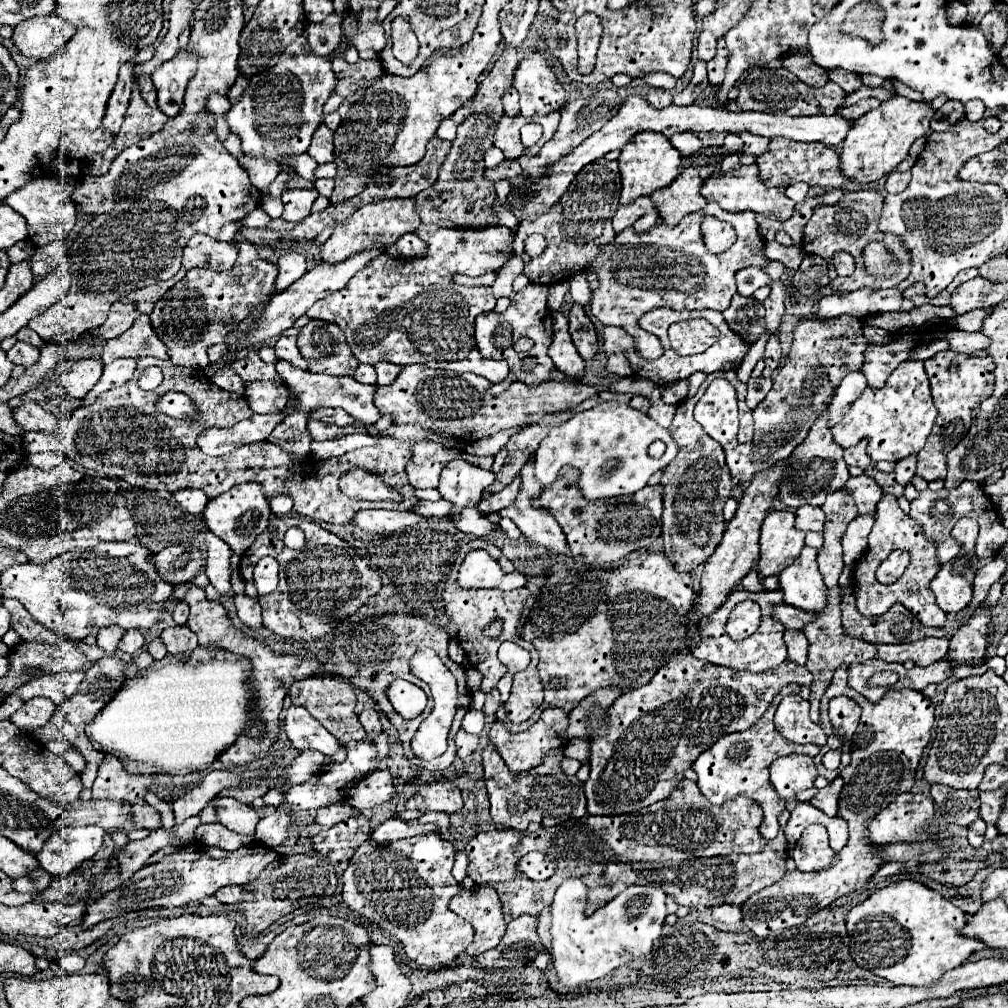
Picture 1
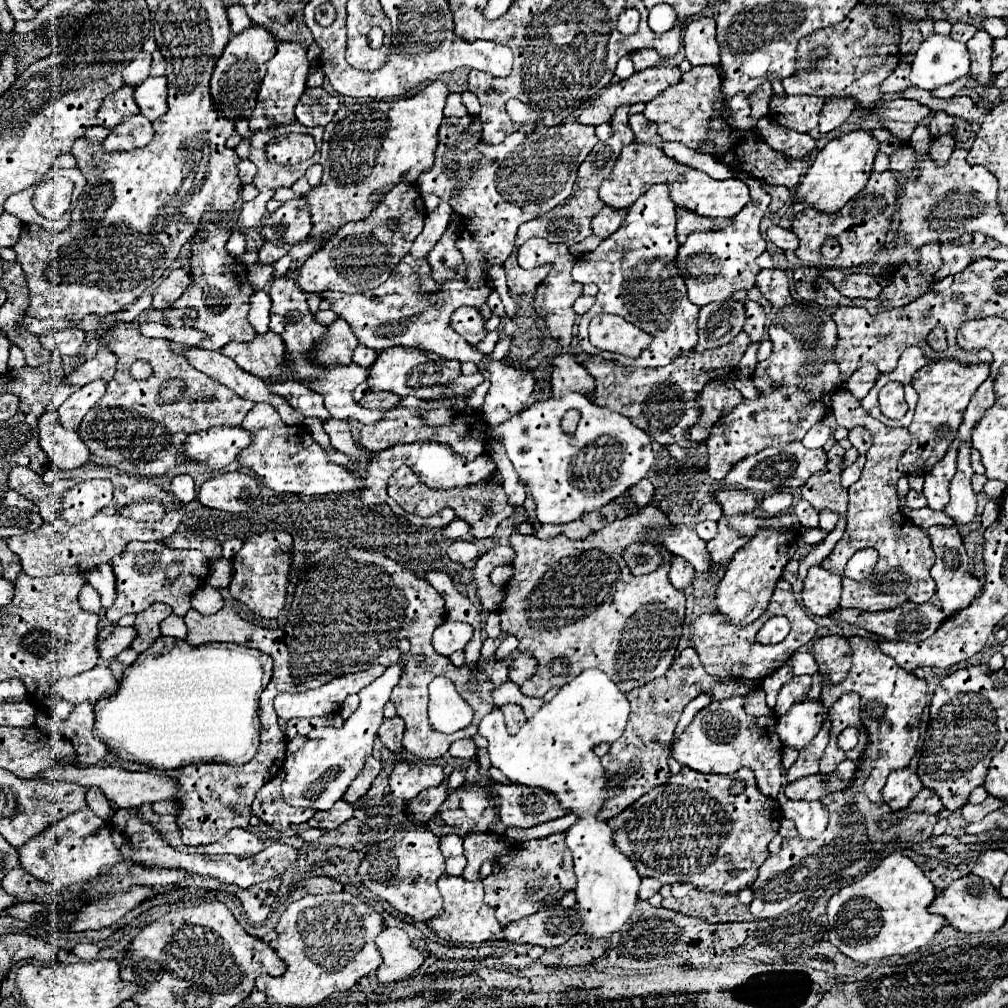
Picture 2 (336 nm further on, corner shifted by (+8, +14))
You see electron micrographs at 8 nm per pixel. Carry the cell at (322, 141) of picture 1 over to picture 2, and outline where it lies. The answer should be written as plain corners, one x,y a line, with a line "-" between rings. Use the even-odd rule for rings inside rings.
306,88
300,102
296,104
296,120
308,128
326,126
338,108
340,100
330,96
324,88

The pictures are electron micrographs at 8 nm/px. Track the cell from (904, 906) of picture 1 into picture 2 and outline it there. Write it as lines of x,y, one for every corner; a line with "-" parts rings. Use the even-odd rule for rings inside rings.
888,854
870,874
844,886
828,900
830,944
856,962
880,960
886,956
906,956
914,948
926,946
946,920
928,912
936,890
922,870
902,854

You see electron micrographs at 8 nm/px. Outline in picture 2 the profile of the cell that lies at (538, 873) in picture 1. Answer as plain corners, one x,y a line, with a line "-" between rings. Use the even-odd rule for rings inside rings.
552,834
540,840
530,840
522,844
514,844
506,856
494,862
494,870
490,876
482,878
486,902
496,906
496,918
500,924
512,924
524,916
536,914
544,910
544,904
538,900
538,894
552,896
556,892
570,892
576,888
576,876
572,870
572,856
564,844
564,834
-
536,878
546,878
546,886
538,890
534,896
526,896
526,884

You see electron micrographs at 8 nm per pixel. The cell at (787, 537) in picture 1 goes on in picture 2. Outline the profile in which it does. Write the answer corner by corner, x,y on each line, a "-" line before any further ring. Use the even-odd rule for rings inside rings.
762,530
758,532
758,536
754,536
754,540
750,540
750,544
746,544
746,548
740,548
732,562
726,568
724,578
718,584
716,590
716,612
724,614
726,620
730,620
730,624
752,624
754,620
758,620
764,610
768,608
770,596
774,592
776,582
782,576
784,566
792,560
794,552
796,552
796,540
798,534
796,532
772,532
772,530

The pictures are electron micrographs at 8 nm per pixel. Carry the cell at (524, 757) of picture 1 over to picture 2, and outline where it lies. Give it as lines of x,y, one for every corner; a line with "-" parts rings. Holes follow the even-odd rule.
507,704
500,708
505,717
505,724
507,731
510,734
516,734
520,730
520,726
523,726
527,718
523,709
516,704

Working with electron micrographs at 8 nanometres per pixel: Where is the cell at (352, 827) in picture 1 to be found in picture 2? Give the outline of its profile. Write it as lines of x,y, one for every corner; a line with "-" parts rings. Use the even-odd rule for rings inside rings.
338,800
330,810
326,812
316,812
314,818
308,822
312,828
320,828
320,830
334,830
340,824
344,824
346,820
350,820
354,814
354,808
350,804
346,804
344,800

